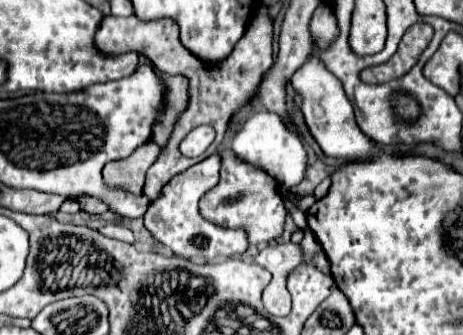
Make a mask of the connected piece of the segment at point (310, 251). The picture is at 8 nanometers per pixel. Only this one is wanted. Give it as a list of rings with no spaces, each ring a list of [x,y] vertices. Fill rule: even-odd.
[[[305,231],[305,237],[303,237],[303,247],[305,247],[305,257],[307,259],[311,259],[319,249],[321,249],[321,245],[317,243],[317,239],[315,239],[315,235],[311,233],[311,231]]]

